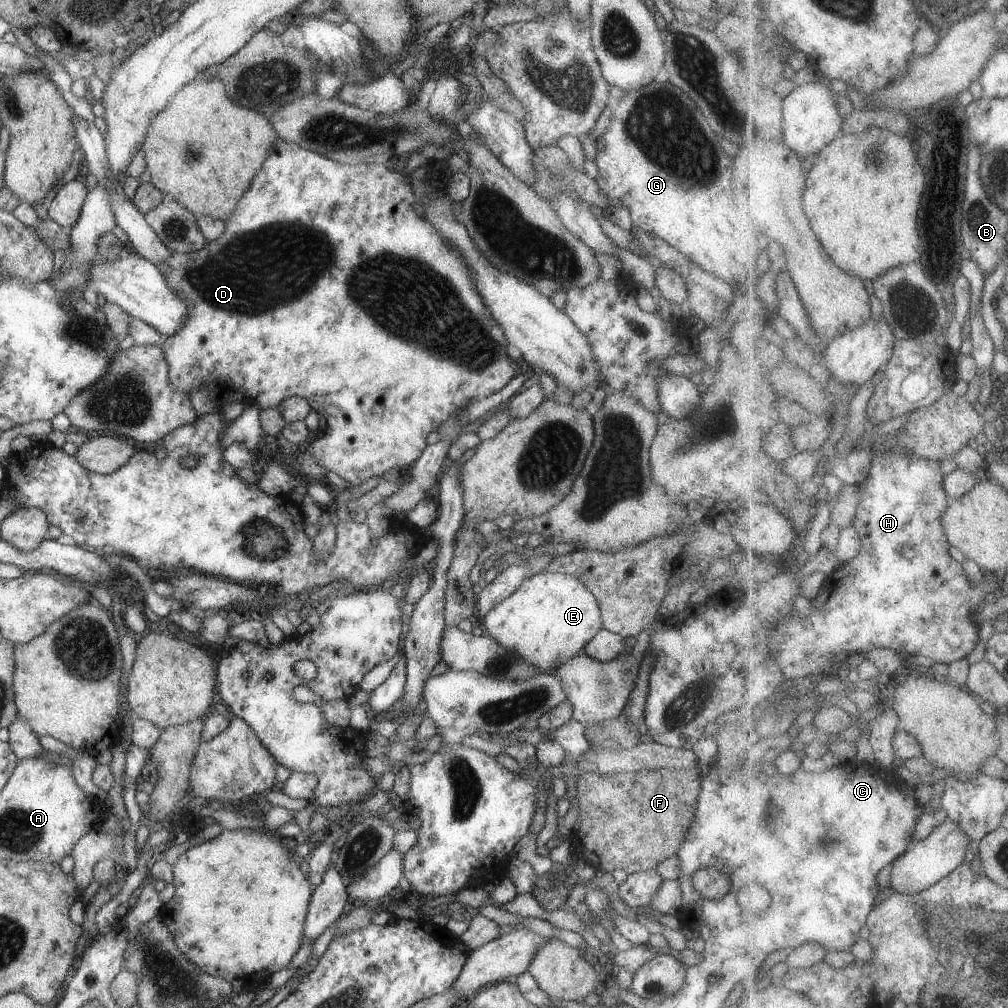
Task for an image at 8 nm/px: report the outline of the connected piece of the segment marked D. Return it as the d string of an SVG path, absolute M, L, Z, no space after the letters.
M278 138L274 144L273 148L270 149L266 162L262 165L258 174L251 180L251 185L241 196L236 210L234 210L233 215L227 220L224 232L216 240L207 241L199 251L186 254L173 253L170 260L167 262L167 272L164 276L166 277L167 283L171 286L171 289L174 289L179 294L179 297L187 304L187 307L189 308L189 317L186 320L186 324L184 324L174 336L165 338L165 341L160 348L164 351L165 359L168 363L169 385L175 391L183 392L190 396L190 392L196 392L196 390L206 394L207 391L205 388L208 384L218 388L216 392L220 392L218 394L219 400L210 402L212 409L220 410L224 402L242 403L245 406L258 406L260 410L276 409L277 406L288 397L297 396L306 399L310 403L311 408L320 414L320 416L322 416L322 412L324 412L324 424L322 424L322 428L316 432L318 438L316 437L316 441L307 446L306 451L312 453L319 460L321 467L335 472L340 478L344 478L353 489L357 490L362 482L366 482L366 480L373 476L389 475L389 472L396 469L410 467L417 458L420 458L420 455L428 446L426 437L430 432L438 431L442 425L452 419L453 415L467 403L473 402L476 399L482 400L487 396L490 396L490 394L496 394L496 392L502 390L510 380L517 376L517 368L513 367L513 361L508 356L506 335L493 319L491 312L487 309L484 299L476 288L470 267L461 257L461 254L454 247L451 247L451 244L447 243L447 240L434 228L434 226L432 226L432 224L430 224L430 222L428 222L428 219L423 219L420 212L413 207L413 203L415 202L415 196L413 195L412 190L413 182L410 179L405 178L402 170L400 172L390 172L390 170L386 169L382 164L376 163L345 165L319 155L318 153L306 150L298 145L287 143L280 138Z

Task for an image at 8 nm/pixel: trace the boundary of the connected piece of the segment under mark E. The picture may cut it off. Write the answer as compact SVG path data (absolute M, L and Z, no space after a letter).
M548 571L524 579L522 584L510 596L500 601L483 620L486 634L542 673L554 673L562 663L578 656L583 652L586 643L603 628L601 610L591 590L570 575Z

